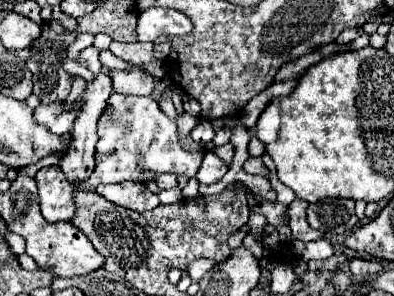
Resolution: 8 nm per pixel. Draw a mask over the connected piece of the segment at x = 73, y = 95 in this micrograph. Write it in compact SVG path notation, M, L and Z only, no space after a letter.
M78 75L72 76L72 88L66 100L68 105L72 105L72 103L84 92L86 84L86 81L84 81L82 77Z

